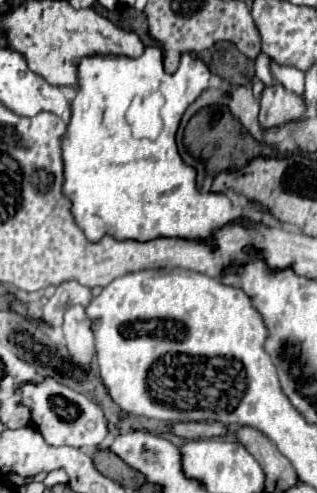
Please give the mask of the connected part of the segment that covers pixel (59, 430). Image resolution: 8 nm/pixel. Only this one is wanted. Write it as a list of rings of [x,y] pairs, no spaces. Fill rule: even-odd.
[[[52,376],[40,378],[40,382],[24,382],[20,386],[20,404],[30,408],[32,414],[32,424],[38,428],[38,432],[44,436],[44,440],[52,446],[100,446],[108,428],[106,428],[106,418],[102,408],[86,398],[80,392],[74,392],[72,388],[60,384]]]

